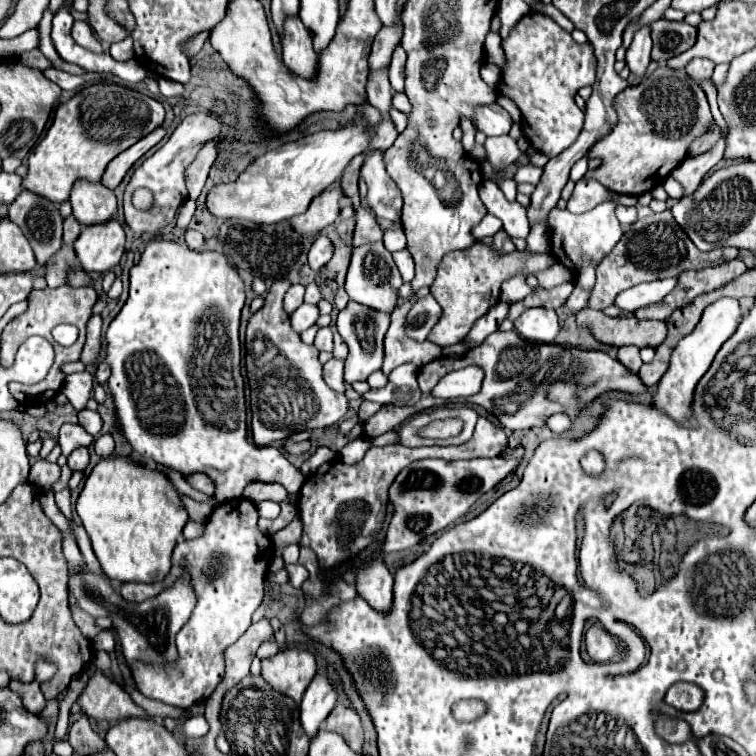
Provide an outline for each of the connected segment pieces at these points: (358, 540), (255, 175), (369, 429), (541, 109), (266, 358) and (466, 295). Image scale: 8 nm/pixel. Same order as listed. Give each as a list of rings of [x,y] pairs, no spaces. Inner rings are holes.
[[[479,417],[473,437],[457,447],[419,447],[419,449],[409,449],[403,445],[369,447],[365,457],[355,465],[343,465],[341,461],[333,461],[329,463],[329,467],[321,465],[311,477],[307,477],[301,489],[299,497],[299,515],[303,521],[301,545],[307,545],[317,553],[323,571],[339,563],[347,563],[351,553],[365,549],[373,541],[373,535],[381,529],[387,507],[387,489],[391,481],[399,475],[399,471],[407,467],[411,461],[425,457],[437,457],[445,461],[497,457],[501,455],[505,445],[507,445],[507,435],[503,427],[493,425],[487,417]]]
[[[379,69],[369,73],[369,79],[373,79],[367,85],[369,101],[383,113],[381,125],[377,125],[375,135],[369,135],[363,129],[363,123],[359,121],[359,115],[355,117],[353,125],[340,127],[335,130],[323,130],[307,137],[301,137],[297,141],[289,141],[273,151],[267,151],[259,159],[255,159],[235,181],[231,183],[219,183],[211,187],[207,193],[207,211],[213,217],[219,219],[245,219],[257,225],[267,223],[279,223],[285,219],[291,219],[295,215],[301,215],[307,211],[313,197],[317,197],[325,187],[329,187],[333,181],[337,181],[343,175],[343,169],[347,163],[375,145],[375,149],[389,149],[393,141],[397,139],[397,131],[393,123],[389,121],[389,109],[391,109],[391,85],[387,79],[387,69]]]
[[[495,331],[491,333],[483,345],[467,351],[463,357],[439,357],[427,365],[423,365],[419,369],[419,387],[421,387],[421,401],[417,401],[415,405],[407,407],[399,407],[393,403],[383,405],[373,417],[369,417],[361,429],[363,435],[367,437],[377,437],[383,435],[395,427],[399,427],[405,419],[409,419],[411,415],[435,407],[435,405],[445,405],[445,399],[437,399],[431,395],[433,385],[439,383],[441,377],[445,377],[447,373],[461,369],[461,367],[469,367],[469,365],[477,365],[483,369],[485,377],[483,377],[483,385],[481,391],[467,397],[469,403],[481,405],[485,407],[489,413],[493,413],[503,427],[509,427],[513,431],[517,429],[531,429],[531,427],[543,427],[545,421],[555,415],[555,413],[565,413],[563,407],[559,403],[553,403],[547,399],[547,389],[557,383],[557,381],[577,381],[581,385],[581,395],[585,397],[585,393],[589,391],[589,397],[585,397],[587,401],[601,397],[605,391],[621,391],[621,393],[629,393],[629,395],[643,395],[647,393],[647,385],[635,375],[631,373],[619,359],[609,357],[605,351],[583,351],[577,347],[563,347],[563,345],[555,345],[555,343],[531,343],[521,339],[515,331]]]
[[[531,11],[531,13],[527,13],[525,17],[521,17],[521,21],[517,21],[517,23],[513,25],[509,37],[501,41],[501,47],[503,47],[505,55],[507,55],[507,69],[503,71],[503,79],[501,79],[499,87],[497,87],[497,91],[503,93],[503,95],[507,95],[507,97],[511,97],[511,99],[517,103],[517,107],[521,109],[523,133],[525,133],[525,137],[529,139],[529,143],[531,143],[537,151],[545,153],[547,157],[556,157],[563,152],[563,149],[567,149],[567,147],[570,147],[577,140],[577,137],[583,129],[585,120],[584,111],[577,106],[573,97],[577,95],[581,87],[585,87],[585,85],[593,85],[593,83],[595,83],[595,55],[593,55],[593,47],[591,47],[591,43],[575,43],[573,37],[571,37],[571,33],[567,33],[565,29],[561,29],[561,27],[551,19],[551,17],[547,17],[547,15],[543,15],[543,13],[537,13],[537,11]]]
[[[275,281],[265,297],[265,305],[247,325],[245,369],[251,389],[253,441],[257,445],[277,443],[295,431],[337,425],[347,413],[347,397],[323,381],[323,365],[317,359],[319,351],[313,345],[305,345],[291,329],[289,315],[283,311],[283,295],[289,287],[291,281]]]
[[[475,243],[469,249],[463,251],[451,251],[447,253],[439,267],[437,267],[437,277],[431,285],[431,295],[437,299],[437,303],[443,307],[443,315],[437,321],[437,325],[429,333],[429,341],[437,343],[439,347],[449,347],[465,339],[469,327],[489,311],[499,301],[501,293],[501,283],[515,275],[517,271],[529,273],[531,267],[535,265],[537,255],[525,253],[525,251],[513,251],[507,255],[499,255],[493,251],[489,245]]]

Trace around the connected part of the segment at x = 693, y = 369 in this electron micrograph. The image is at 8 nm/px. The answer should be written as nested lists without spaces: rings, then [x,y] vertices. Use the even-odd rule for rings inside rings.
[[[719,299],[715,303],[711,303],[705,311],[703,311],[703,317],[701,321],[697,323],[697,327],[687,335],[683,337],[677,347],[673,349],[673,355],[671,355],[671,363],[669,363],[669,369],[667,373],[661,377],[659,385],[657,385],[657,391],[653,395],[653,401],[651,405],[661,411],[663,415],[671,417],[673,421],[677,421],[679,425],[683,427],[697,427],[697,419],[693,415],[693,391],[699,383],[699,379],[707,373],[715,353],[719,351],[719,347],[729,339],[729,335],[737,329],[739,325],[739,317],[743,317],[743,311],[741,311],[741,305],[739,301],[735,299]]]

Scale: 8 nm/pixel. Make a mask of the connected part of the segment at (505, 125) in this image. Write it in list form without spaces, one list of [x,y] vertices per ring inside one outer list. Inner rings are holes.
[[[491,103],[491,105],[479,107],[479,111],[475,113],[473,123],[485,135],[505,135],[505,133],[509,133],[513,121],[511,121],[509,113],[501,105]]]

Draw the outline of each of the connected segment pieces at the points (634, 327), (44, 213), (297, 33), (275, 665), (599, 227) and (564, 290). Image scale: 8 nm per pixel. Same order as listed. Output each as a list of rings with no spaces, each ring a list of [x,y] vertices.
[[[585,307],[577,313],[577,323],[593,329],[595,339],[607,345],[657,347],[667,335],[663,321],[639,321],[635,317],[607,317],[601,311]]]
[[[21,191],[19,197],[9,205],[9,213],[7,217],[17,223],[23,231],[23,235],[27,237],[27,241],[31,243],[33,251],[35,251],[35,257],[37,257],[37,263],[39,265],[45,265],[63,245],[63,217],[59,215],[59,207],[35,193],[29,193],[29,191]]]
[[[291,17],[291,21],[285,25],[283,63],[287,69],[291,69],[291,73],[305,77],[307,81],[317,75],[319,55],[311,49],[311,35],[297,17]]]
[[[283,649],[275,657],[261,663],[261,677],[265,683],[293,701],[301,701],[307,685],[315,677],[317,663],[313,653],[303,649]]]
[[[611,201],[601,203],[581,215],[573,215],[567,209],[555,207],[548,215],[548,222],[551,227],[552,254],[569,270],[579,271],[587,263],[597,265],[623,237],[623,229],[619,227],[619,221],[615,217],[615,205]]]
[[[561,283],[553,289],[543,289],[543,287],[535,287],[533,293],[529,293],[523,301],[517,301],[509,307],[507,319],[513,321],[513,317],[519,317],[519,313],[523,313],[523,309],[529,307],[547,307],[547,309],[557,309],[563,305],[563,301],[571,295],[573,291],[573,283]]]

